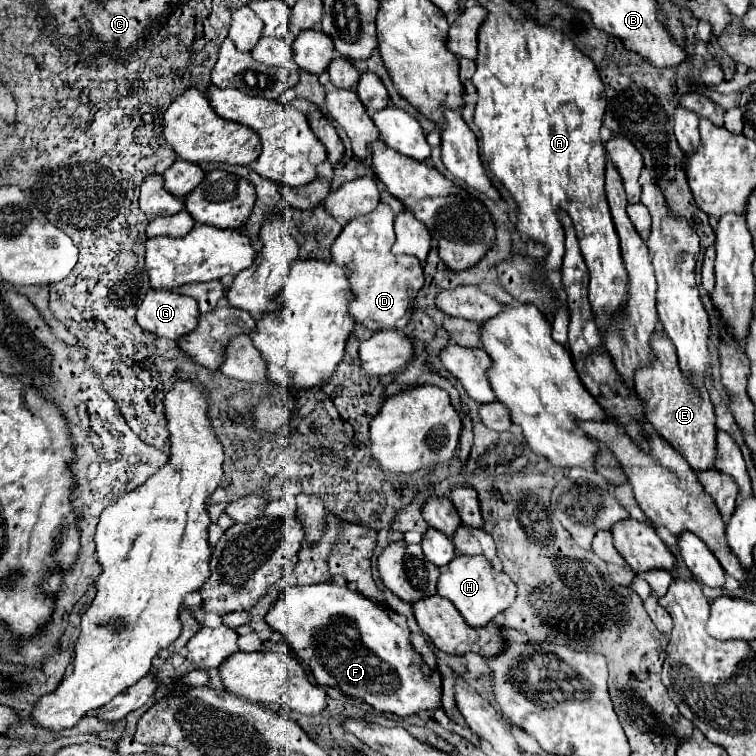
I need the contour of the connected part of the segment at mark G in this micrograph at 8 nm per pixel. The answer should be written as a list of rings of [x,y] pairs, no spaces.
[[[150,289],[136,313],[136,321],[148,333],[166,339],[180,339],[196,329],[198,315],[198,305],[192,297],[176,291]]]

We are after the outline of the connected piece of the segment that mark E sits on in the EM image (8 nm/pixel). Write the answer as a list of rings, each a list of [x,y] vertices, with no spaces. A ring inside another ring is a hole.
[[[658,329],[652,335],[652,347],[658,355],[654,367],[642,367],[634,375],[634,391],[644,403],[644,419],[674,447],[678,449],[690,467],[700,473],[714,469],[716,461],[716,425],[714,425],[714,407],[710,403],[708,391],[704,387],[692,387],[692,381],[686,379],[678,367],[676,349],[670,339]]]

